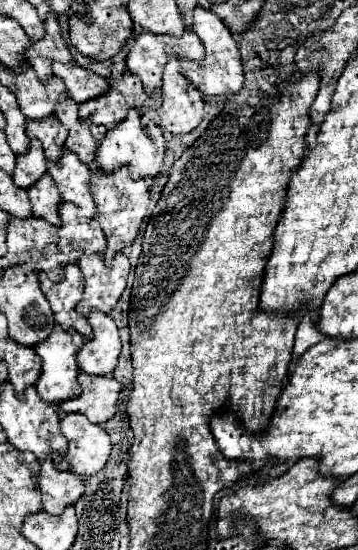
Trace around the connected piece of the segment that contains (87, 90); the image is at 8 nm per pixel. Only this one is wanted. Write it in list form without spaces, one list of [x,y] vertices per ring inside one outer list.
[[[54,61],[52,71],[54,71],[54,75],[58,75],[64,81],[64,85],[70,91],[70,97],[78,103],[92,101],[94,97],[100,97],[108,89],[106,79],[94,75],[92,71],[88,71],[80,65],[64,65],[64,63]]]

